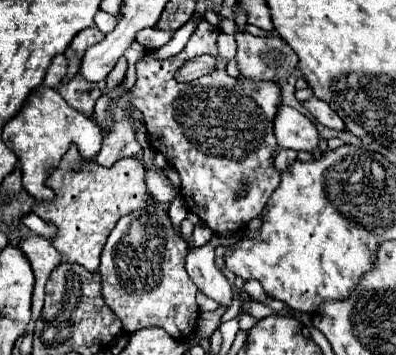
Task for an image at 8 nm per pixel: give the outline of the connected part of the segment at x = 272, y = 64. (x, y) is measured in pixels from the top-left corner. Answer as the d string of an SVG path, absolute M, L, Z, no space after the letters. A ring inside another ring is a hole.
M245 31L243 35L235 35L235 39L237 65L247 79L277 81L289 77L297 67L293 49L281 37L253 37Z

